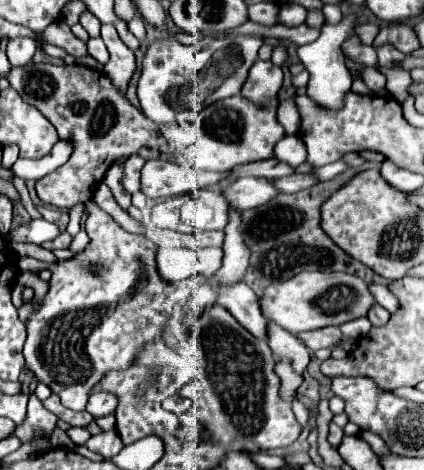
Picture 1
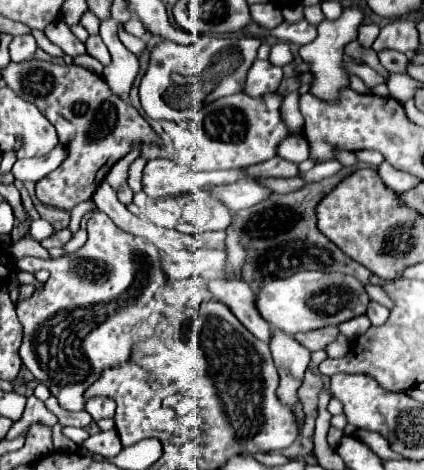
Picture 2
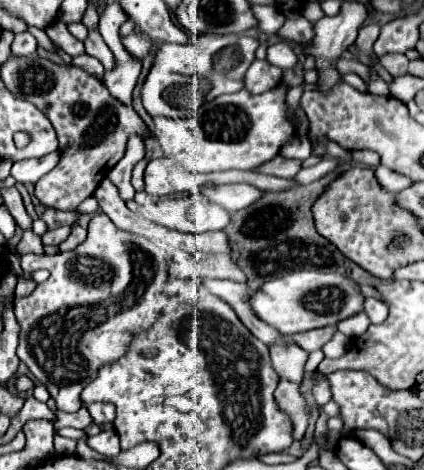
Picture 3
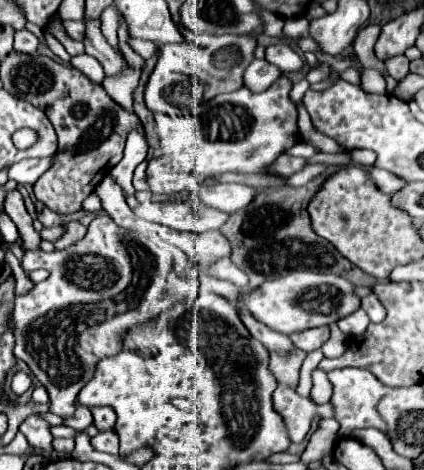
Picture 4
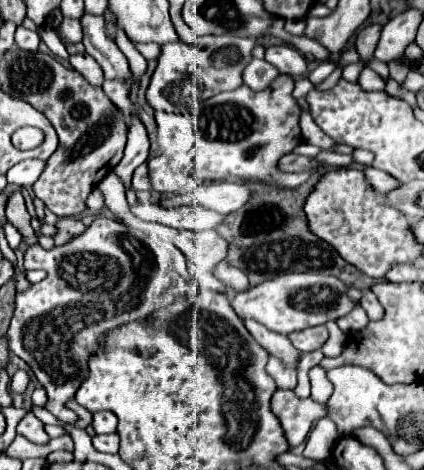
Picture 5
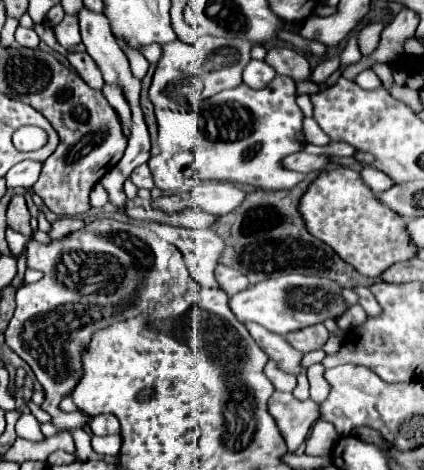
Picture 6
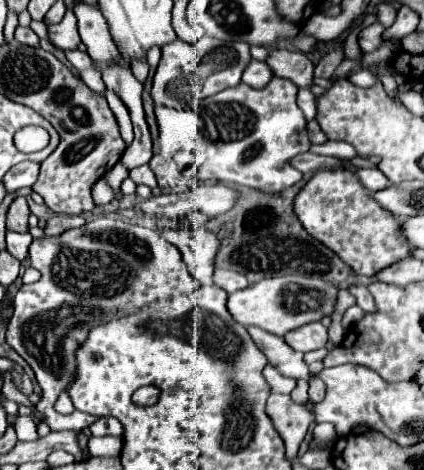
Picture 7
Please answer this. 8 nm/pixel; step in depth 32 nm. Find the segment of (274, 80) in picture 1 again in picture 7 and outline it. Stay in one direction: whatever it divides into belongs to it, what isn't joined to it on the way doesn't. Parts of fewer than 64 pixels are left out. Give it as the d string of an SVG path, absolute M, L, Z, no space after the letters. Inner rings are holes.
M250 60L250 64L244 70L242 82L246 82L252 88L264 88L264 84L268 84L272 78L274 78L274 74L266 62Z

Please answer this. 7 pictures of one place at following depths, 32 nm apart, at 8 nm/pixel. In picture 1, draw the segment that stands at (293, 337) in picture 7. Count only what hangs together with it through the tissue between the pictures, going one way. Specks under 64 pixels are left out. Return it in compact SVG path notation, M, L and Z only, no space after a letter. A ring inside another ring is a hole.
M328 326L322 330L312 330L298 334L298 338L310 349L330 348L342 340L342 332L338 326Z

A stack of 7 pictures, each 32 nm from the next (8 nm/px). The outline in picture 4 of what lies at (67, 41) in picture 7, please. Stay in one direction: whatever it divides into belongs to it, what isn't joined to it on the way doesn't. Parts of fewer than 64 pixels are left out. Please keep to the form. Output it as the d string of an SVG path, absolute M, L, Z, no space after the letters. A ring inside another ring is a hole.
M68 20L68 22L64 22L64 28L66 28L66 32L68 32L68 36L72 36L74 40L82 40L86 34L86 26L84 26L84 22L72 22L72 20Z

